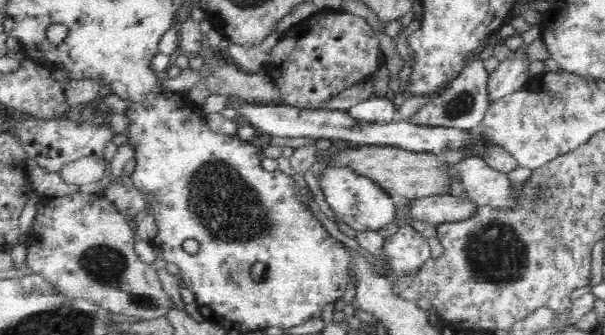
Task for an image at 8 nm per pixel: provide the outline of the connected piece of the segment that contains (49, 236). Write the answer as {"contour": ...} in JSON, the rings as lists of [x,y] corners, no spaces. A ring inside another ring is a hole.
{"contour":[[[103,195],[42,196],[27,238],[28,266],[71,298],[91,299],[114,314],[155,319],[166,314],[171,298],[162,288],[157,269],[138,257],[136,242],[132,222]]]}

